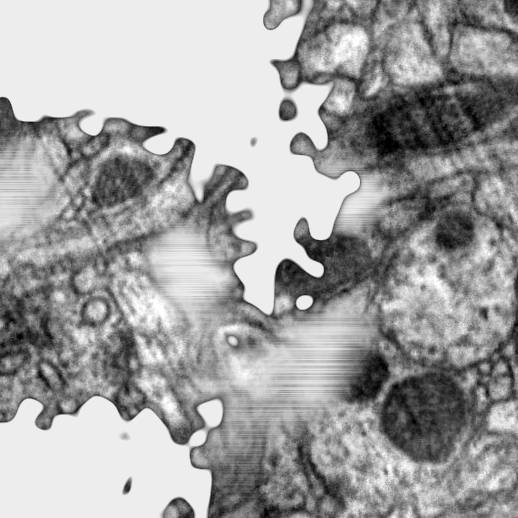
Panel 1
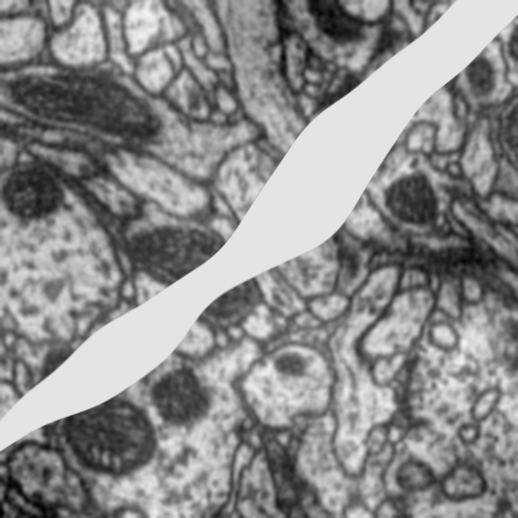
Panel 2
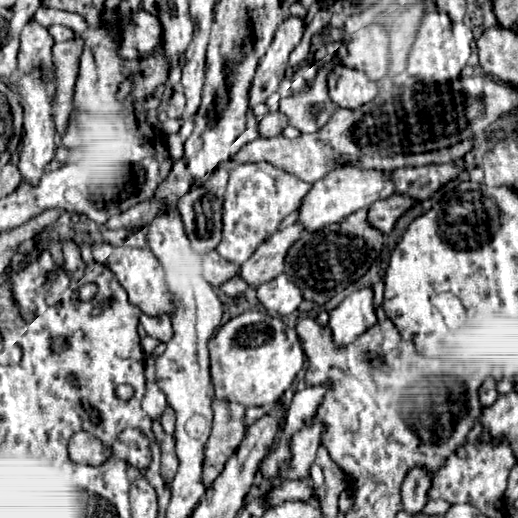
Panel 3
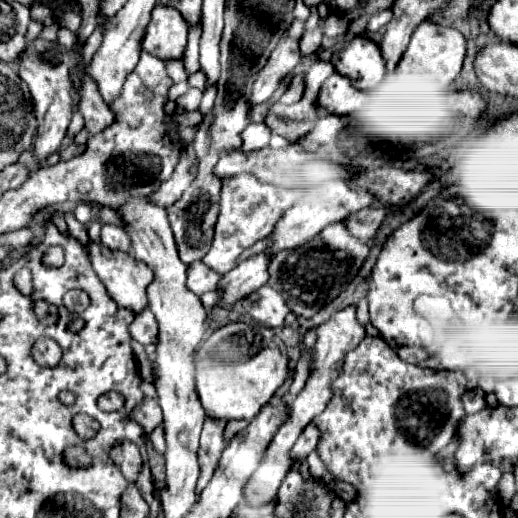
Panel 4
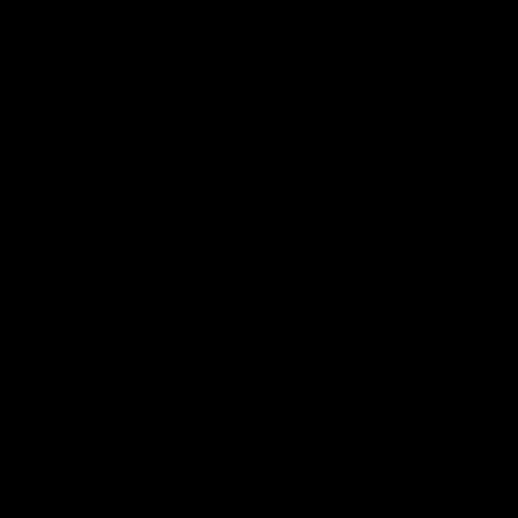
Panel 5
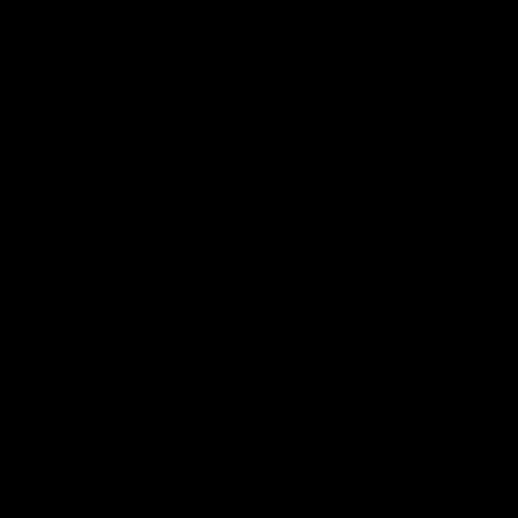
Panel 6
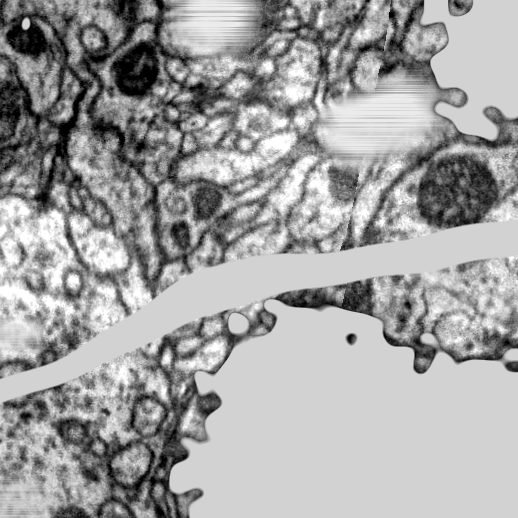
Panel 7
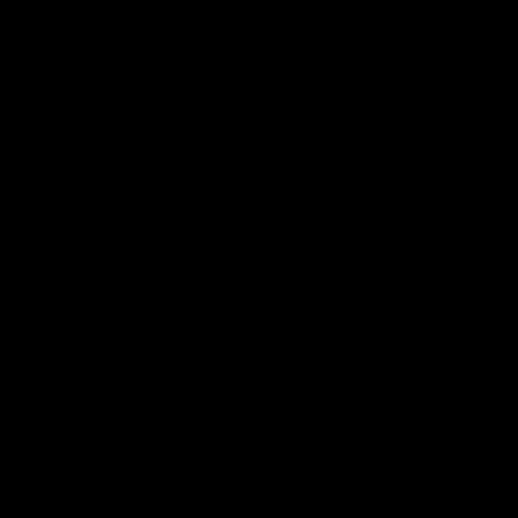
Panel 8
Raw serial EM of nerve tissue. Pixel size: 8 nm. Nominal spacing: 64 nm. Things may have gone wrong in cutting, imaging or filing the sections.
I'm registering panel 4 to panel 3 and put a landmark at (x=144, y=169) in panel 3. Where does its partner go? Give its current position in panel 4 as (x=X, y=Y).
(x=155, y=160)

